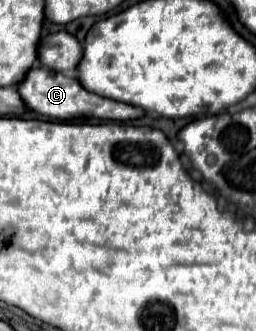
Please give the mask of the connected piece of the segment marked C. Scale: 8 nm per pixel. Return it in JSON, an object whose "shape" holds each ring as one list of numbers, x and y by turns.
{"shape":[[36,66,28,72,26,80,18,84,18,92,26,106,30,106,34,112,56,118,56,120,76,120,76,118,98,118,98,120,138,120,144,118,146,112,134,106,128,106,124,102,112,102,110,98,100,98,98,94,88,94,84,86,76,82,76,76,52,72,48,68]]}

